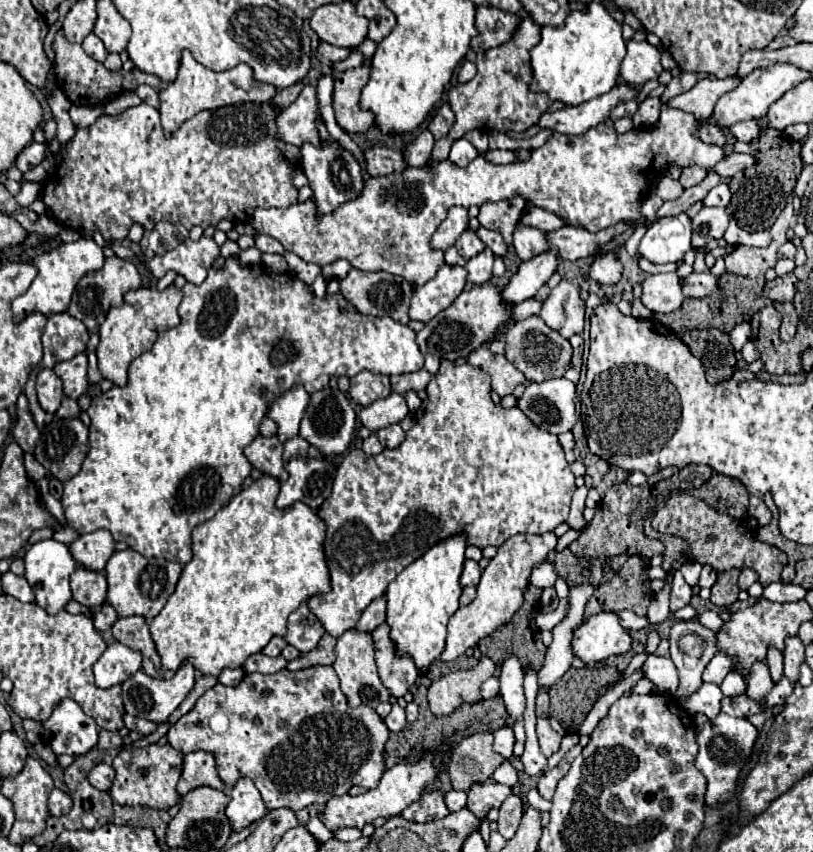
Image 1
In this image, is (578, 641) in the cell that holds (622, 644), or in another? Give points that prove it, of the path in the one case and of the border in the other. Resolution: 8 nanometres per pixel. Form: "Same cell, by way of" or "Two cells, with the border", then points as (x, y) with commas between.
Same cell, by way of (621, 648)

